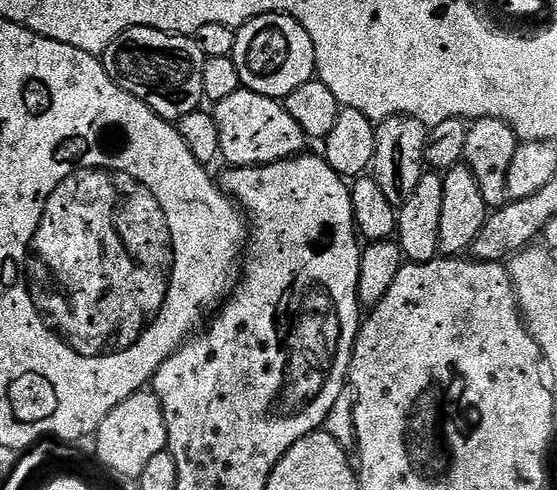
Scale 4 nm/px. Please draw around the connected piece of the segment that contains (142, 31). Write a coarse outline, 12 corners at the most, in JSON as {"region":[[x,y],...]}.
{"region":[[127,28],[109,78],[162,120],[200,111],[207,57],[190,36]]}

